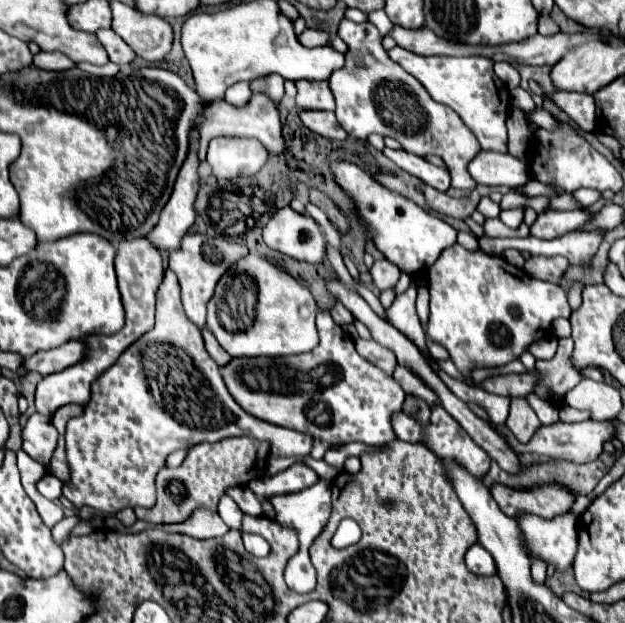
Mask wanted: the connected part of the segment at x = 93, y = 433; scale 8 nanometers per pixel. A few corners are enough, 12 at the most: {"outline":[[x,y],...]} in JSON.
{"outline":[[175,272],[153,330],[91,384],[65,432],[63,496],[151,508],[167,456],[307,436],[233,400]]}

